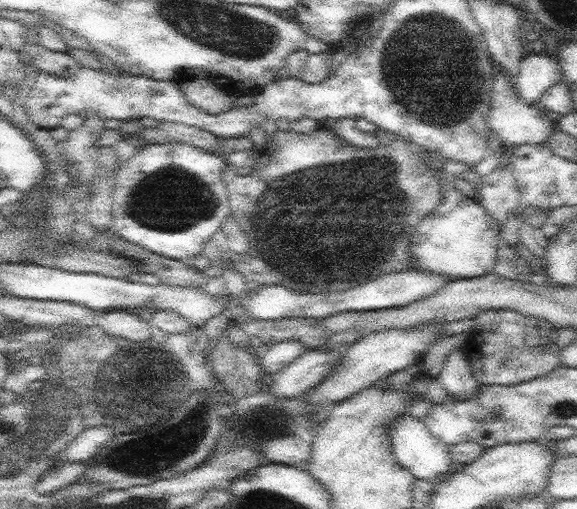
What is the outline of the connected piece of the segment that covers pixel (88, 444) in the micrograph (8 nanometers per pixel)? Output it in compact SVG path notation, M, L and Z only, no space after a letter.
M109 426L86 427L62 452L55 456L55 462L51 466L89 461L109 443L109 440L112 440L113 436L116 434Z

